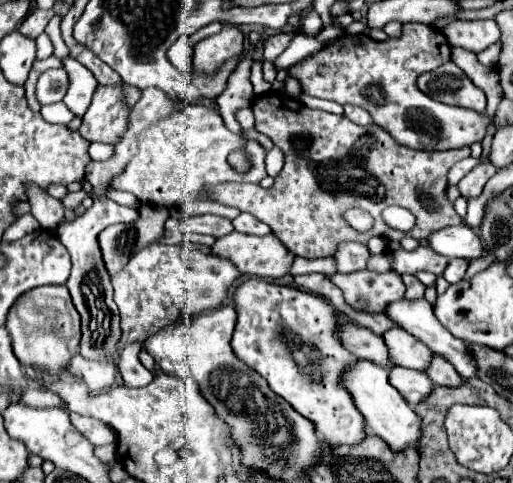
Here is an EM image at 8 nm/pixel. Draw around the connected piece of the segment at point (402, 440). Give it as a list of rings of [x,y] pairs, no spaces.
[[[357,360],[345,368],[339,384],[351,394],[353,404],[363,414],[365,426],[371,434],[385,440],[393,450],[405,450],[409,444],[419,446],[421,420],[419,416],[415,416],[413,408],[401,398],[401,394],[389,384],[387,370],[383,366],[373,364],[369,360]]]

